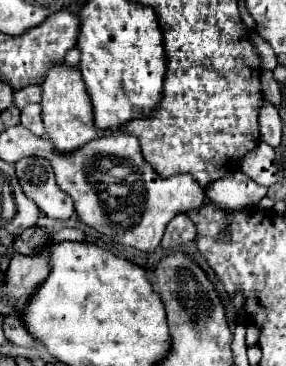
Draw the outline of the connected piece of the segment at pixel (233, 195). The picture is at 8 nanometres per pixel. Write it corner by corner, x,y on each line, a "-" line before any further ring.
240,169
210,183
210,187
206,189
208,199
220,205
222,209
240,209
246,205
258,205
258,201
266,197
266,193
268,187
258,185

